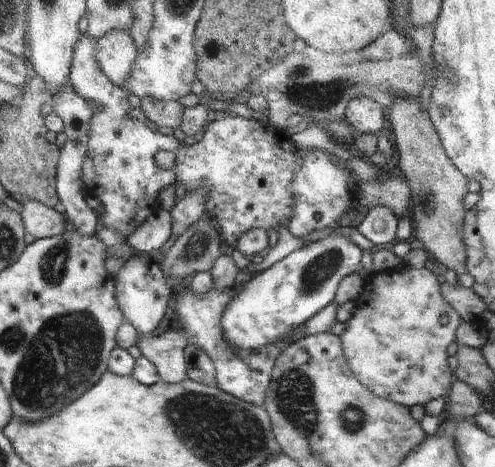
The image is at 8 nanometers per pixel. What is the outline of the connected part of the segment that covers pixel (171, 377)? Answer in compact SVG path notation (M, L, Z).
M166 330L160 336L149 336L142 331L136 346L142 356L150 360L161 381L178 383L187 380L183 350L188 345L188 336L184 330Z

